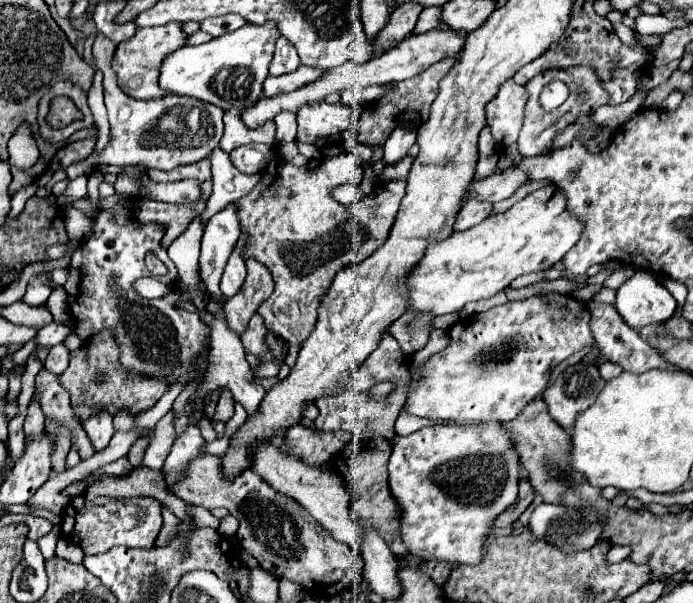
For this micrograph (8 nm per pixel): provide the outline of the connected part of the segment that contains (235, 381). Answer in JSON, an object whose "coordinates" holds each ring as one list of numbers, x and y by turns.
{"coordinates":[[218,311,216,319,210,323,212,327,212,355,216,355,216,359,212,359,212,367,208,369,208,383,204,383,204,391,212,391,212,389,220,389,220,387,228,387,234,393,234,401,238,401,248,415,256,415,262,401,266,399,266,389,254,379,252,369,246,361,246,349,240,341,240,337,232,331,228,331,228,327,224,327,224,313]]}

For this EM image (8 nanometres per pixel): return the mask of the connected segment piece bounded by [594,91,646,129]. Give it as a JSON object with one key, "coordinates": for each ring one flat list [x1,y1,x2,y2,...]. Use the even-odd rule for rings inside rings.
{"coordinates":[[640,91,636,95,632,95,628,101,620,103,620,105,602,105,594,111,594,119,600,123,600,125,612,125,612,129,624,125,634,113,638,113,642,107,644,107,644,99,646,99,646,93]]}

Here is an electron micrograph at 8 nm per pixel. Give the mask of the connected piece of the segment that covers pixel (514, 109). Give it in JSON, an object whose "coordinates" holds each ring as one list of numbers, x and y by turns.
{"coordinates":[[508,79,500,85,496,97,486,105,488,125,500,145,508,147,516,143,518,131,524,121,526,99,528,91,524,89,524,85,518,85,514,83,514,79]]}

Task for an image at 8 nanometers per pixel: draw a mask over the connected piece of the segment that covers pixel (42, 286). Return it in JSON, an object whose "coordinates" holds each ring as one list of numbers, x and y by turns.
{"coordinates":[[34,275,30,279,30,283,28,283,28,291,26,291,26,295,24,295,22,301,26,305,30,305,30,307,44,307,46,301,48,301,48,297,50,297,50,293,52,293,52,287,46,285,46,283,42,283,38,279,38,275]]}

